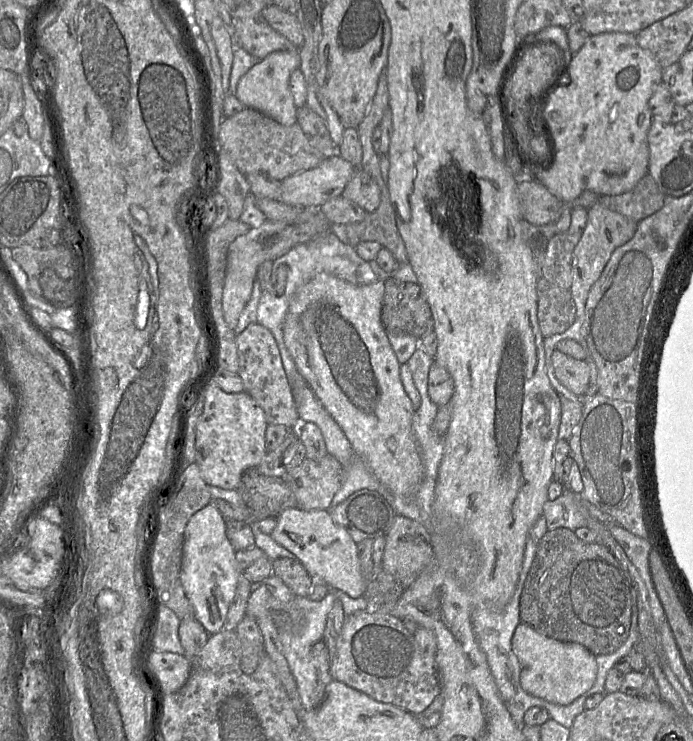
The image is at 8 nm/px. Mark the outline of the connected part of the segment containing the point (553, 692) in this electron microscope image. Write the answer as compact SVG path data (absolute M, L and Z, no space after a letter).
M520 622L514 631L512 645L520 664L520 684L533 696L559 705L569 705L596 681L596 656L580 644L549 638Z

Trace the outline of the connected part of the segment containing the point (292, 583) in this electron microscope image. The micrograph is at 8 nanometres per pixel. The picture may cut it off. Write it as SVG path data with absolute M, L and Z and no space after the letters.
M296 558L274 559L272 570L272 575L281 578L295 596L309 596L316 581Z

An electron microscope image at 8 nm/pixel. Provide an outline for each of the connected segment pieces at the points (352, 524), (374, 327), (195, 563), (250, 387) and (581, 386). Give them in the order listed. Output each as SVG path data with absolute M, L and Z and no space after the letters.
M369 489L353 493L338 506L331 507L329 512L333 521L342 526L357 544L385 536L397 516L381 494Z
M320 273L292 295L283 325L285 345L300 375L348 439L354 454L390 491L402 498L417 491L423 477L422 460L412 433L415 413L401 378L400 364L381 321L384 280L356 286L336 276Z
M213 502L191 516L184 531L180 580L193 606L195 619L209 635L224 629L238 579L243 572L235 553L226 536L226 520Z
M252 323L240 335L236 336L235 343L238 357L238 376L242 379L244 392L248 393L263 409L268 424L283 425L290 430L297 430L300 418L279 349L271 332L258 323Z
M555 350L552 368L559 383L575 395L583 394L589 383L590 369L584 360L574 359Z

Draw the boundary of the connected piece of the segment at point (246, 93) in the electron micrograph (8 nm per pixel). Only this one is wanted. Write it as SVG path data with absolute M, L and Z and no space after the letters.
M298 49L276 51L258 60L256 64L243 75L236 88L235 97L247 108L254 109L275 120L283 126L297 123L297 108L288 88L291 73L298 69L300 57Z

